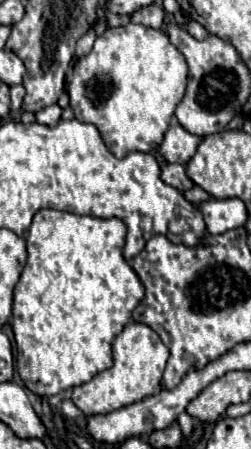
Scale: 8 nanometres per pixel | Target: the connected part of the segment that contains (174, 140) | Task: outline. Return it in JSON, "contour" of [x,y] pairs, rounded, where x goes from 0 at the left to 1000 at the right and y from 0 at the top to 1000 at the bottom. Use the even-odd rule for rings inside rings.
{"contour":[[[685,274],[653,301],[653,314],[637,323],[637,345],[669,363],[749,363],[749,354],[781,341],[781,327],[797,318],[789,301],[749,296],[709,274]]]}

